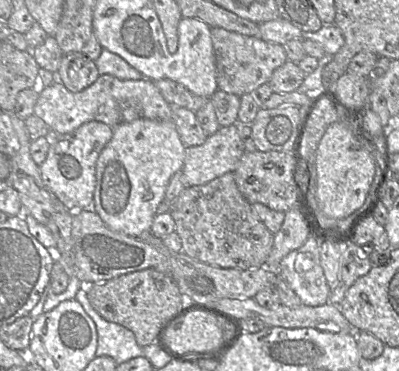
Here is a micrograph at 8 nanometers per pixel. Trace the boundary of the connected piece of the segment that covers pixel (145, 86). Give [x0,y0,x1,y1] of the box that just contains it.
[33,75,172,135]

